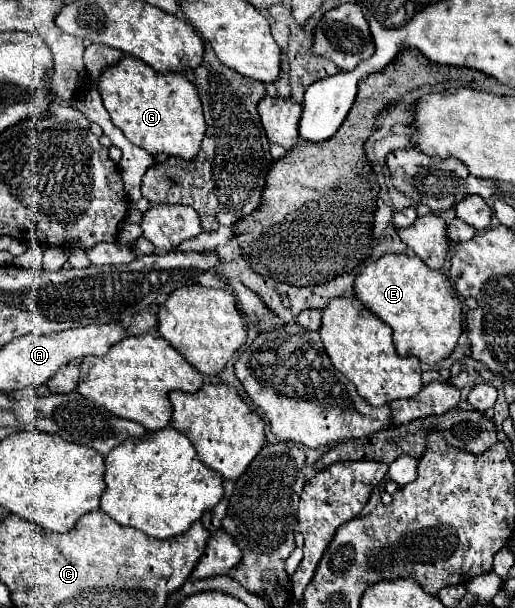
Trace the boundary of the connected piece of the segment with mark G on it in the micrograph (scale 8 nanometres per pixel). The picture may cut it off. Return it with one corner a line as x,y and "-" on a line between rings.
125,55
99,75
97,85
111,121
133,145
143,147
151,155
167,153
183,159
195,157
205,135
205,119
197,89
183,73
165,75
145,61

